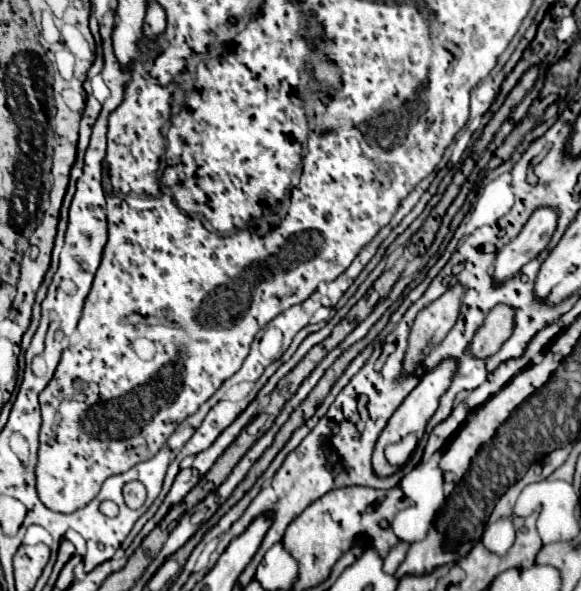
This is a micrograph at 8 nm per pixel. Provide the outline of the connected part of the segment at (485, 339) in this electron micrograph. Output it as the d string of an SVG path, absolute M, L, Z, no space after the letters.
M498 304L496 308L492 308L492 312L488 312L484 324L480 326L480 330L476 332L472 344L468 346L468 352L474 358L488 358L494 356L500 346L510 338L512 328L514 328L514 320L512 320L514 312L510 306Z

